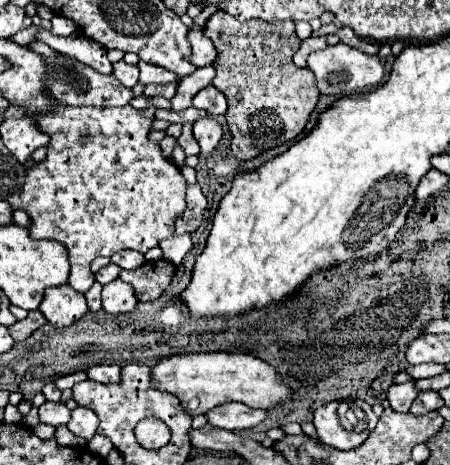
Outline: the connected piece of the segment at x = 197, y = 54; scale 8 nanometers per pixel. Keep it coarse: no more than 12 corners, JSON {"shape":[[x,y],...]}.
{"shape":[[201,30],[189,32],[191,64],[215,64],[217,48]]}

